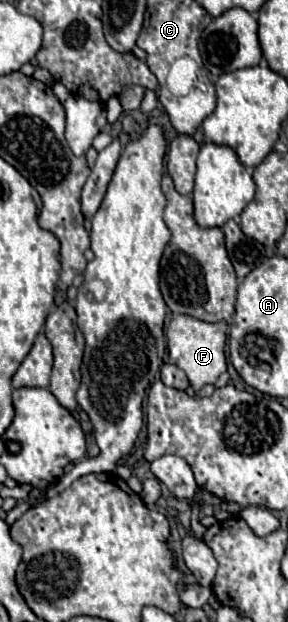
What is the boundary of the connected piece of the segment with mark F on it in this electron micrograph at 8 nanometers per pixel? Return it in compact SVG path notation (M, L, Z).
M175 315L167 327L167 351L169 363L175 363L181 371L185 371L193 391L197 393L203 385L215 383L221 373L227 371L225 361L225 339L227 339L227 323L207 323L195 319L191 315Z

